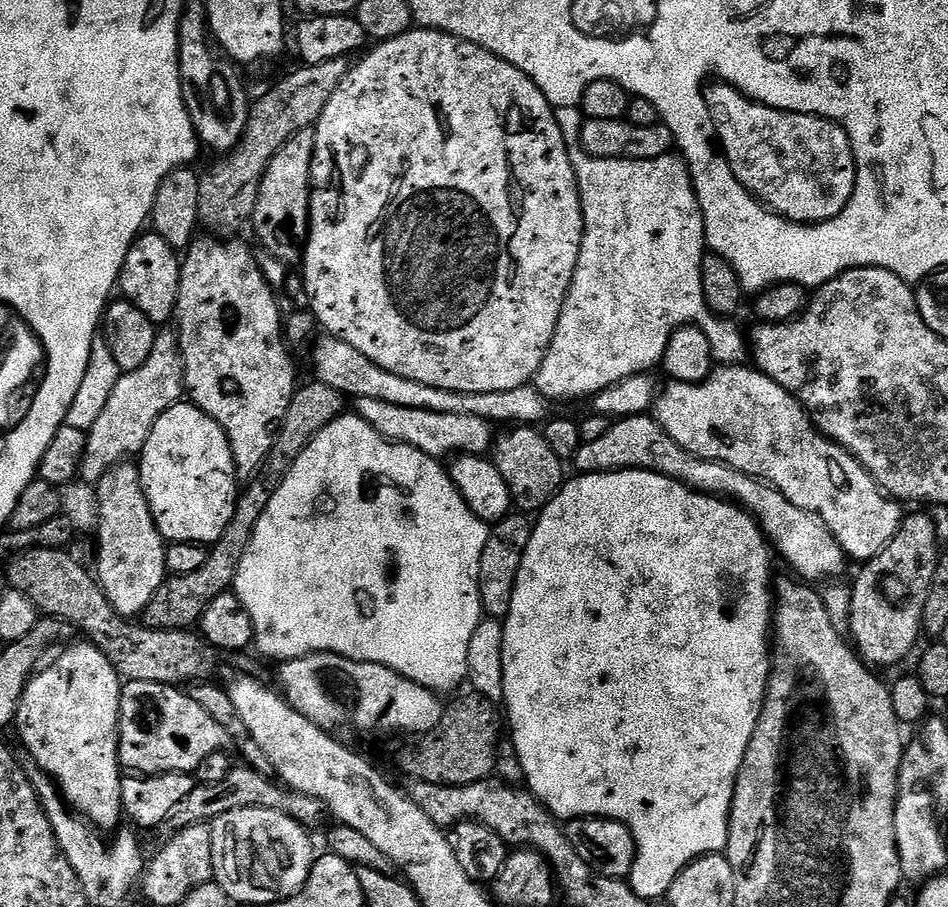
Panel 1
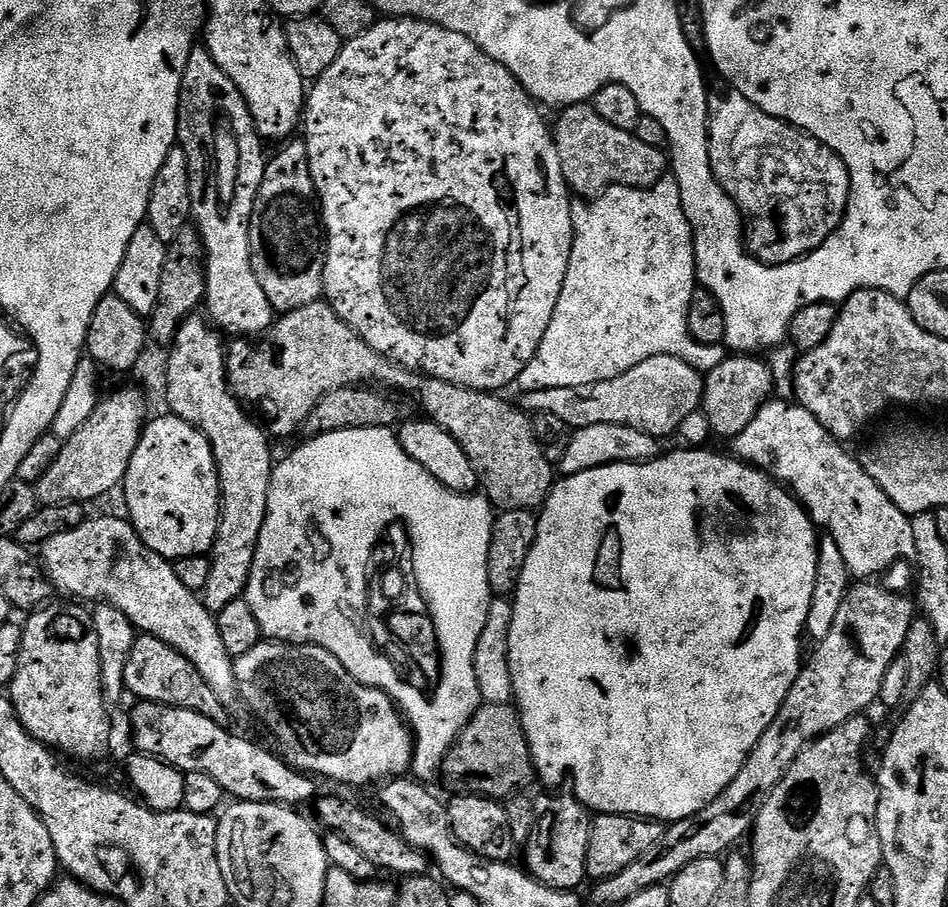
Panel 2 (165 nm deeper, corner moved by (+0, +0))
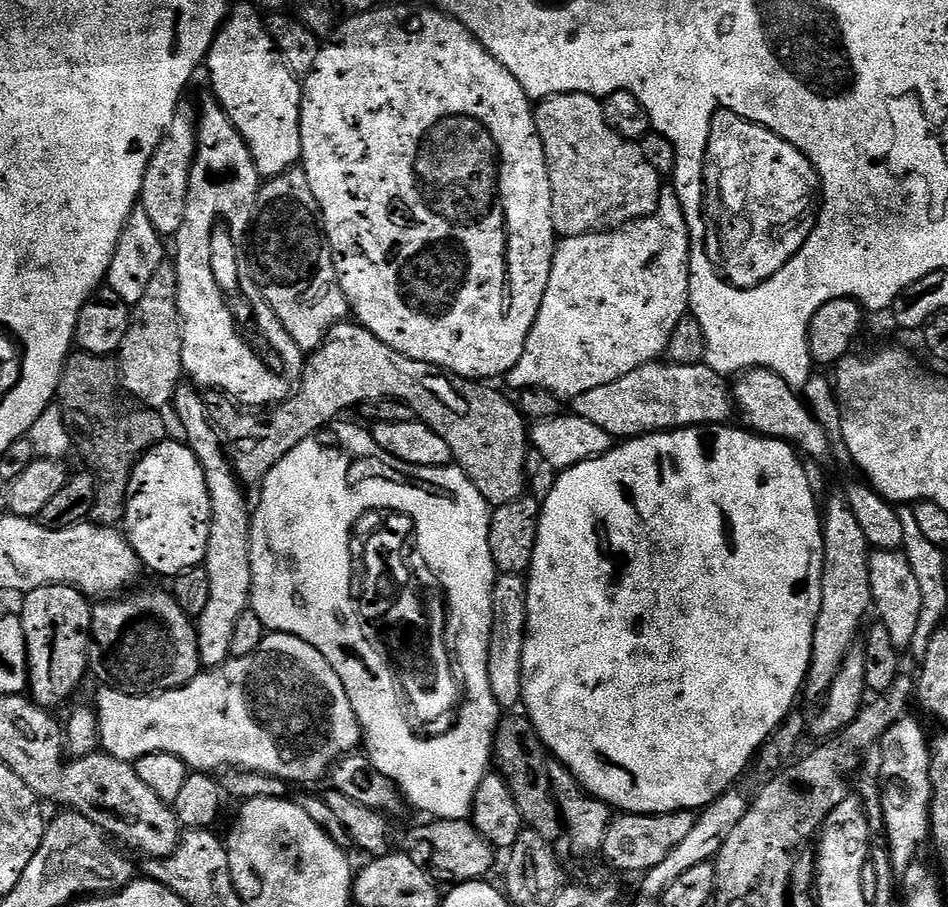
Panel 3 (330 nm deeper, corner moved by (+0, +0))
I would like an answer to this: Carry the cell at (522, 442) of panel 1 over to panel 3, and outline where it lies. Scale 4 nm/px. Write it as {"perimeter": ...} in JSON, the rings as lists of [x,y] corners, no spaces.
{"perimeter":[[[345,322],[334,325],[328,331],[328,337],[322,342],[320,349],[305,359],[304,371],[300,374],[300,383],[296,385],[296,391],[287,400],[275,405],[271,411],[264,414],[269,416],[249,414],[232,397],[215,390],[205,391],[203,398],[208,411],[208,420],[222,437],[223,443],[231,449],[232,469],[245,485],[259,485],[263,482],[270,474],[270,470],[274,470],[274,466],[278,466],[278,462],[282,462],[282,458],[286,458],[286,454],[290,454],[290,450],[294,450],[298,442],[306,442],[308,436],[315,436],[321,430],[327,429],[333,421],[340,418],[335,416],[342,415],[347,408],[352,408],[355,404],[363,406],[377,400],[397,400],[410,406],[416,419],[430,426],[434,434],[439,434],[445,440],[446,446],[450,446],[455,467],[461,468],[466,478],[470,478],[470,482],[478,486],[478,494],[482,494],[482,498],[489,506],[495,506],[514,502],[525,495],[524,471],[526,454],[530,447],[530,428],[513,401],[511,404],[502,393],[488,387],[492,386],[463,376],[453,376],[443,368],[435,368],[432,364],[406,358],[406,354],[390,350],[390,346],[382,342],[382,338],[374,338],[374,334],[370,334],[370,330],[366,330],[361,324]]]}

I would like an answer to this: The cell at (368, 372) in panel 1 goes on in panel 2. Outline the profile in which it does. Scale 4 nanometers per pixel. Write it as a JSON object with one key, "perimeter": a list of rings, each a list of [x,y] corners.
{"perimeter":[[[659,356],[638,362],[634,370],[618,374],[606,382],[590,386],[554,386],[524,392],[519,407],[529,414],[554,414],[569,430],[586,426],[630,426],[657,438],[676,432],[692,415],[701,411],[704,402],[704,376],[682,358]]]}

